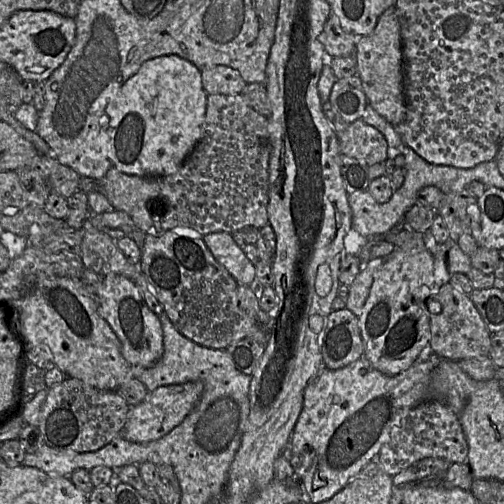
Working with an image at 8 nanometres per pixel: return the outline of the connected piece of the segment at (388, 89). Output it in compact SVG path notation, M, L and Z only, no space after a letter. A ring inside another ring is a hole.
M387 8L374 30L361 37L356 52L357 75L370 105L394 127L405 119L405 93L403 89L403 51L401 48L400 19L396 8Z

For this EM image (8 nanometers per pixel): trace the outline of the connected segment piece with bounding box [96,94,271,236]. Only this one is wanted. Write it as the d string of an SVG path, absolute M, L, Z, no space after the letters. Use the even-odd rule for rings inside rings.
M208 94L202 134L196 139L188 157L175 174L156 177L139 177L121 172L117 168L110 168L103 178L96 180L97 191L103 193L107 197L114 208L113 210L119 210L129 214L134 223L145 232L145 236L146 234L163 234L176 227L189 227L203 236L214 232L233 233L244 227L261 229L269 224L269 157L271 157L271 136L268 131L268 118L250 107L242 95Z

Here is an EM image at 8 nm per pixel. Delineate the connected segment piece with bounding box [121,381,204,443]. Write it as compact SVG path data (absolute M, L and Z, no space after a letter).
M190 381L182 384L159 386L148 391L145 399L131 406L121 434L131 442L146 443L157 440L179 425L193 410L204 389L202 381Z

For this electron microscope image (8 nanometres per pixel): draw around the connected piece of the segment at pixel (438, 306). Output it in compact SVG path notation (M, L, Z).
M450 282L443 284L429 298L428 312L431 327L429 351L442 359L453 361L489 356L491 334L470 295L466 295Z

